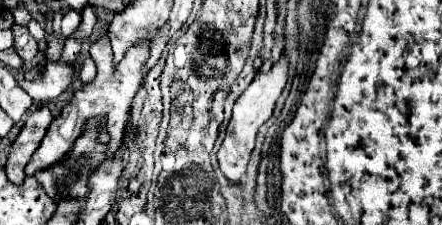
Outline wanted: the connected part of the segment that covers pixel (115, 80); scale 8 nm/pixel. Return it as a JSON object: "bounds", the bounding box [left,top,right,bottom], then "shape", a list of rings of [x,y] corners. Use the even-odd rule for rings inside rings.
{"bounds":[25,36,149,176],"shape":[[[105,36],[91,44],[89,54],[97,64],[95,80],[91,84],[85,84],[79,92],[75,92],[71,104],[65,106],[61,110],[61,116],[51,122],[41,146],[35,150],[31,162],[25,166],[27,176],[33,176],[37,170],[47,168],[47,164],[55,164],[61,156],[65,156],[65,152],[69,152],[69,148],[73,146],[73,140],[77,140],[81,136],[83,122],[87,118],[93,118],[99,114],[107,114],[107,130],[111,134],[109,150],[117,150],[117,146],[121,146],[121,138],[123,138],[123,132],[125,132],[127,122],[129,122],[129,108],[131,108],[133,96],[137,94],[139,86],[143,84],[143,64],[149,58],[149,40],[133,46],[125,54],[125,58],[119,62],[117,68],[113,68],[113,52],[111,52],[111,44]]]}

